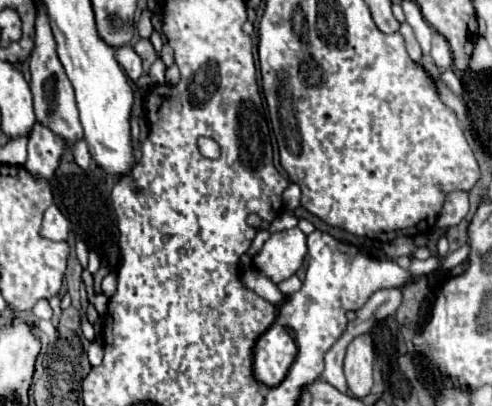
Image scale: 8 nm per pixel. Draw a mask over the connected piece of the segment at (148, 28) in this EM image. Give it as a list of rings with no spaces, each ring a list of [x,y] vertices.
[[[143,11],[141,19],[139,19],[139,23],[137,23],[137,31],[139,31],[141,37],[149,39],[149,35],[151,35],[151,31],[153,31],[153,25],[151,25],[151,11]]]

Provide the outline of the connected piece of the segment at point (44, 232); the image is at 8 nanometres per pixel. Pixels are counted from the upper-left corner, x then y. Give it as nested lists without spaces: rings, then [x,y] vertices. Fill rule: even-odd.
[[[49,205],[41,217],[41,237],[51,241],[67,241],[69,237],[69,221],[57,209],[57,205]]]

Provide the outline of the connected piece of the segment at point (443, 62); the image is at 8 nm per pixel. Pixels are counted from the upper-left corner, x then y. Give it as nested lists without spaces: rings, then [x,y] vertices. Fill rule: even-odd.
[[[439,33],[433,35],[431,57],[433,57],[435,65],[441,67],[441,69],[451,69],[451,65],[453,65],[453,55],[451,55],[451,49],[447,45],[447,39],[443,35],[439,35]]]

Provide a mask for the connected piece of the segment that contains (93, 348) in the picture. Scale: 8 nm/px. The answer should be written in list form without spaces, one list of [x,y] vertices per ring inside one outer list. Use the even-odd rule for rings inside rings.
[[[93,341],[87,349],[87,355],[89,355],[91,365],[99,365],[103,361],[103,345],[99,341]]]

